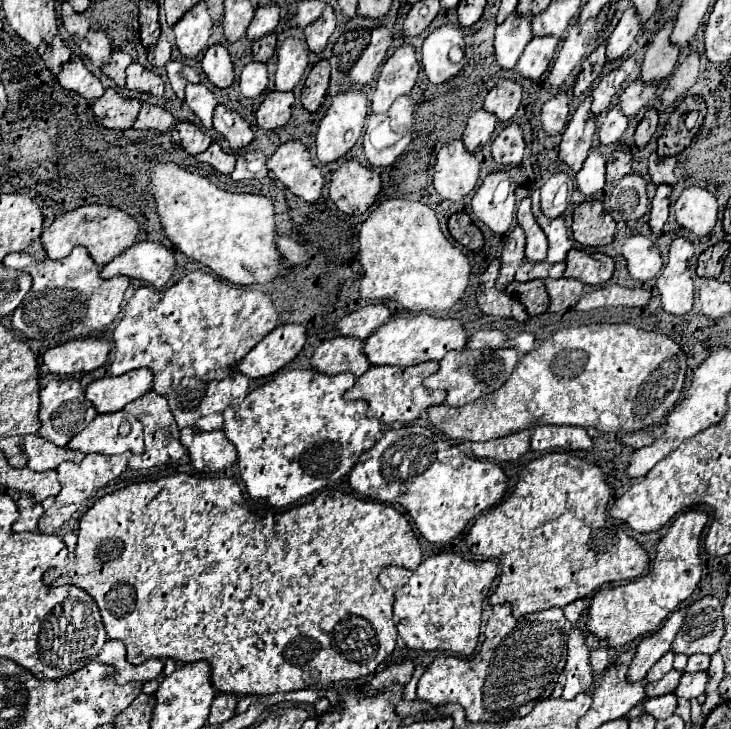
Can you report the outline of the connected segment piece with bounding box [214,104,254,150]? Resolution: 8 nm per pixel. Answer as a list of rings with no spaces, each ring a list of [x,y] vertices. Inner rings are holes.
[[[224,104],[216,106],[214,128],[228,140],[230,148],[234,148],[234,150],[246,146],[254,138],[252,130],[250,130],[250,124],[244,122],[238,112],[228,110]]]

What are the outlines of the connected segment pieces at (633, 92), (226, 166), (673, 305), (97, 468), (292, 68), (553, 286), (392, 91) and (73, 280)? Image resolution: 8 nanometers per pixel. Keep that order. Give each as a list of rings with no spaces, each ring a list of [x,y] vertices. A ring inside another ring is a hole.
[[[636,78],[634,82],[630,82],[624,88],[624,92],[620,94],[622,112],[626,116],[634,116],[642,108],[646,108],[650,104],[650,100],[654,98],[656,88],[658,88],[658,84],[644,84],[644,80],[640,80],[640,78]]]
[[[212,142],[206,152],[202,152],[202,154],[196,156],[196,160],[210,164],[214,170],[218,170],[222,174],[230,174],[232,168],[234,168],[236,156],[232,152],[226,152],[220,142]]]
[[[676,238],[668,252],[668,264],[656,280],[662,308],[670,314],[686,314],[692,308],[694,284],[688,270],[688,260],[694,256],[694,246],[688,238]]]
[[[124,452],[124,454],[118,454],[118,456],[106,456],[106,454],[86,454],[84,460],[80,464],[76,462],[62,462],[56,472],[58,472],[58,482],[62,484],[62,490],[60,494],[56,496],[56,502],[50,510],[46,510],[46,514],[40,518],[40,530],[52,526],[52,528],[58,528],[62,526],[66,520],[70,520],[70,516],[90,498],[96,496],[96,492],[106,486],[110,480],[114,480],[120,472],[124,472],[128,468],[128,458],[130,458],[132,452]]]
[[[286,38],[278,50],[278,70],[276,70],[276,90],[294,90],[302,74],[298,74],[298,38]]]
[[[560,278],[560,280],[544,280],[544,284],[550,296],[550,308],[548,308],[550,312],[570,310],[584,294],[584,284],[580,280]]]
[[[402,44],[400,48],[396,48],[394,54],[382,64],[370,104],[372,112],[386,112],[398,96],[408,94],[416,84],[418,70],[420,66],[416,60],[414,46]]]
[[[76,246],[66,258],[56,262],[48,258],[36,262],[30,260],[28,254],[8,254],[2,262],[6,268],[28,270],[34,278],[32,292],[28,292],[24,304],[20,304],[20,308],[16,308],[16,312],[12,314],[14,330],[22,332],[26,338],[44,340],[52,346],[80,336],[88,336],[90,332],[98,332],[108,326],[118,316],[126,286],[130,284],[130,278],[126,276],[114,276],[110,280],[100,278],[100,268],[88,256],[84,246]],[[48,288],[60,288],[70,292],[44,292]]]

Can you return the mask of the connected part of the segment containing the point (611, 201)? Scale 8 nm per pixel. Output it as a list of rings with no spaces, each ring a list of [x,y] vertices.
[[[630,172],[614,188],[608,190],[604,202],[608,204],[608,212],[616,222],[638,220],[648,210],[646,180],[640,174]]]

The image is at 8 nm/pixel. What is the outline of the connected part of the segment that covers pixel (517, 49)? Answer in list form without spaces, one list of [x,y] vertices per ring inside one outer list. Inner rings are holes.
[[[518,12],[508,16],[508,20],[496,26],[494,48],[498,64],[506,70],[514,68],[530,40],[532,40],[532,24],[528,16],[520,16]]]

